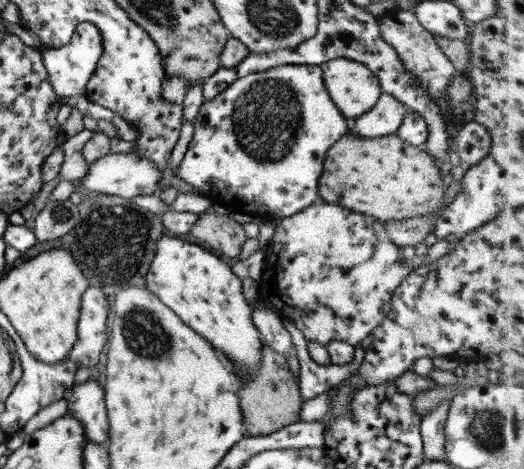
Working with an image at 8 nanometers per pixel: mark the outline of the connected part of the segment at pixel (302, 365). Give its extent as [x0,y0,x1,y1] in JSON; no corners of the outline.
[281,318,364,400]

